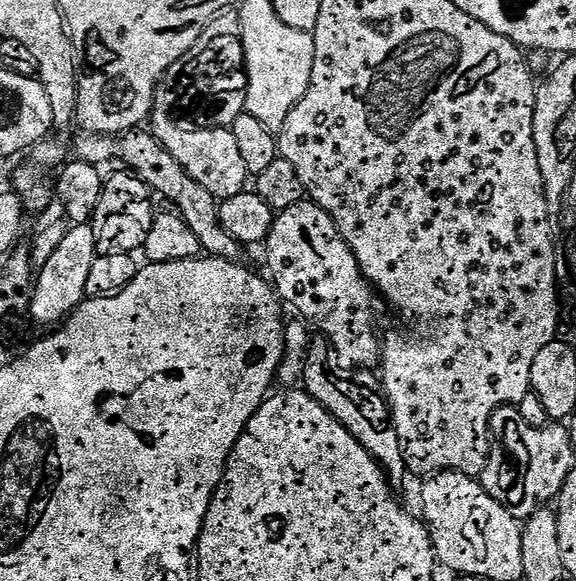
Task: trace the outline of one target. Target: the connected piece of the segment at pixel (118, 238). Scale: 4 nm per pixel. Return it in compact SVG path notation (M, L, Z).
M119 170L104 181L100 192L100 201L96 213L90 221L96 235L96 251L99 255L136 254L143 249L146 234L150 234L150 226L157 213L152 209L154 193L139 176L128 170Z

